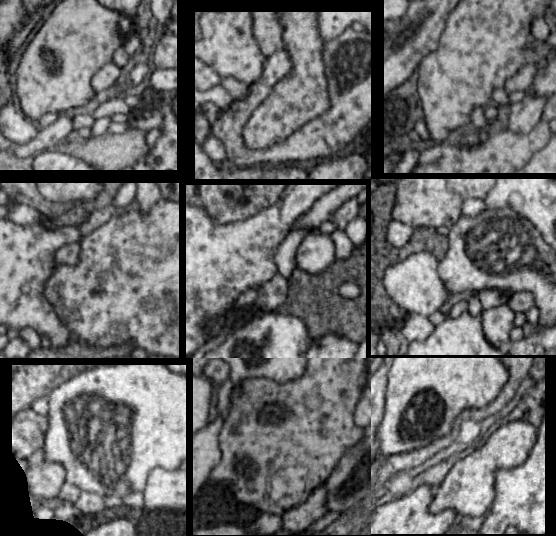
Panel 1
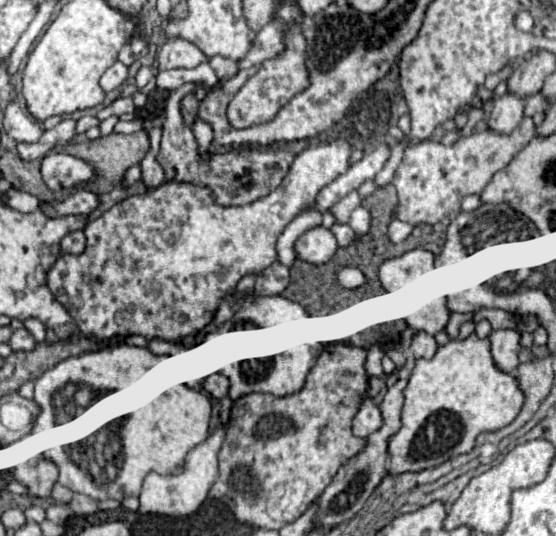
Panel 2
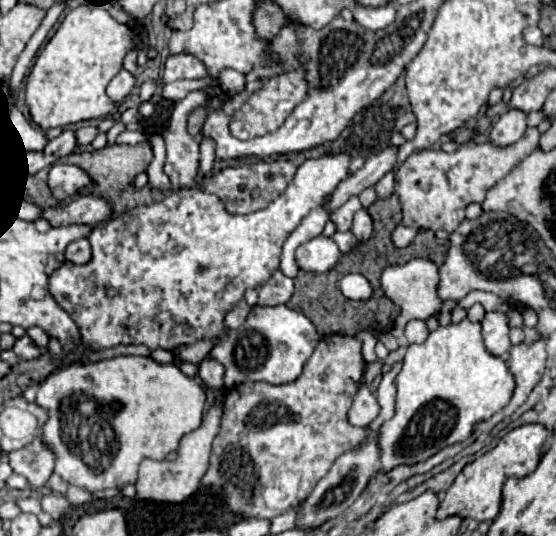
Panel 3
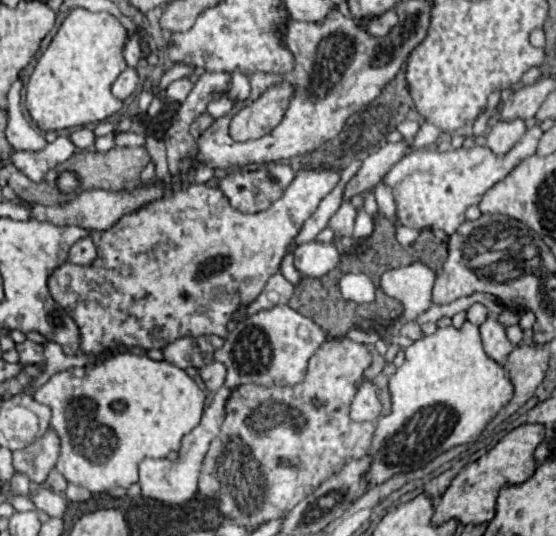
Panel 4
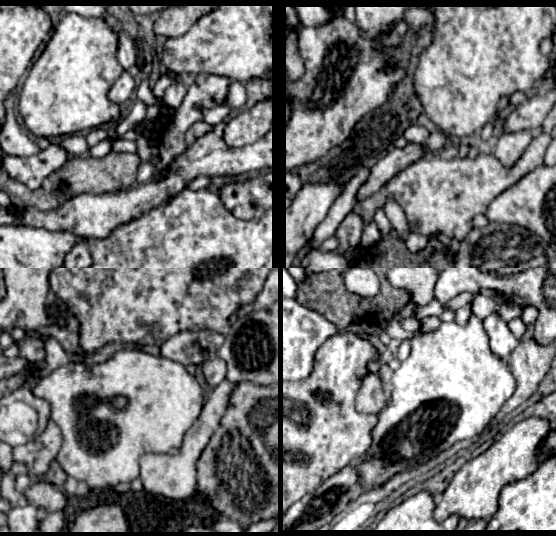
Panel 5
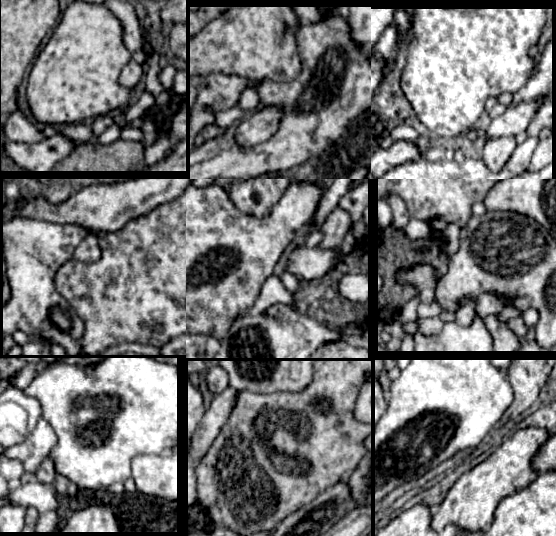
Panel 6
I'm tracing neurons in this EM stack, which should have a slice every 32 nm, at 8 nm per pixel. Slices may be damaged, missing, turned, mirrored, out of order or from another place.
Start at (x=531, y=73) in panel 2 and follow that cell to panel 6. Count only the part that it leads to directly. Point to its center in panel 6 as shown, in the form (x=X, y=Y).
(x=517, y=119)

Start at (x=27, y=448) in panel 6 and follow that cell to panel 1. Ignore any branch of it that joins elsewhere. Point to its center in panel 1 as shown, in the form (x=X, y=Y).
(x=46, y=480)

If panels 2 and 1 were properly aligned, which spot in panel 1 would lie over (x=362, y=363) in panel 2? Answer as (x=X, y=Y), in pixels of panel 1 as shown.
(x=352, y=357)

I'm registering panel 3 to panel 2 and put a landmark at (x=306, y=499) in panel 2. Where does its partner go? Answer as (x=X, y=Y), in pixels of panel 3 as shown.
(x=301, y=489)

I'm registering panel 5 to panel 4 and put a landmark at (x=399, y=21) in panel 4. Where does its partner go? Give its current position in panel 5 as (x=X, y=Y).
(x=407, y=28)

